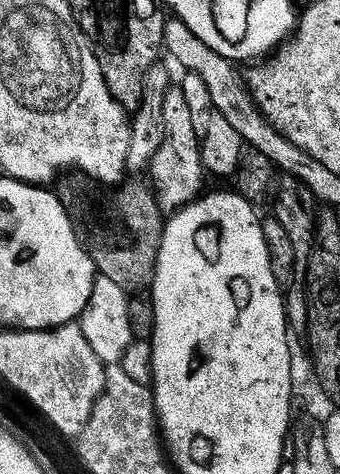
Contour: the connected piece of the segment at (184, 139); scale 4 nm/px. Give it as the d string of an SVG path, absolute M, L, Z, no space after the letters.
M170 87L166 91L166 99L162 99L162 127L164 138L162 147L158 147L158 151L154 153L150 166L150 185L161 210L175 211L201 196L206 180L204 164L200 158L200 139L194 133L189 105L186 104L185 96L178 87Z

